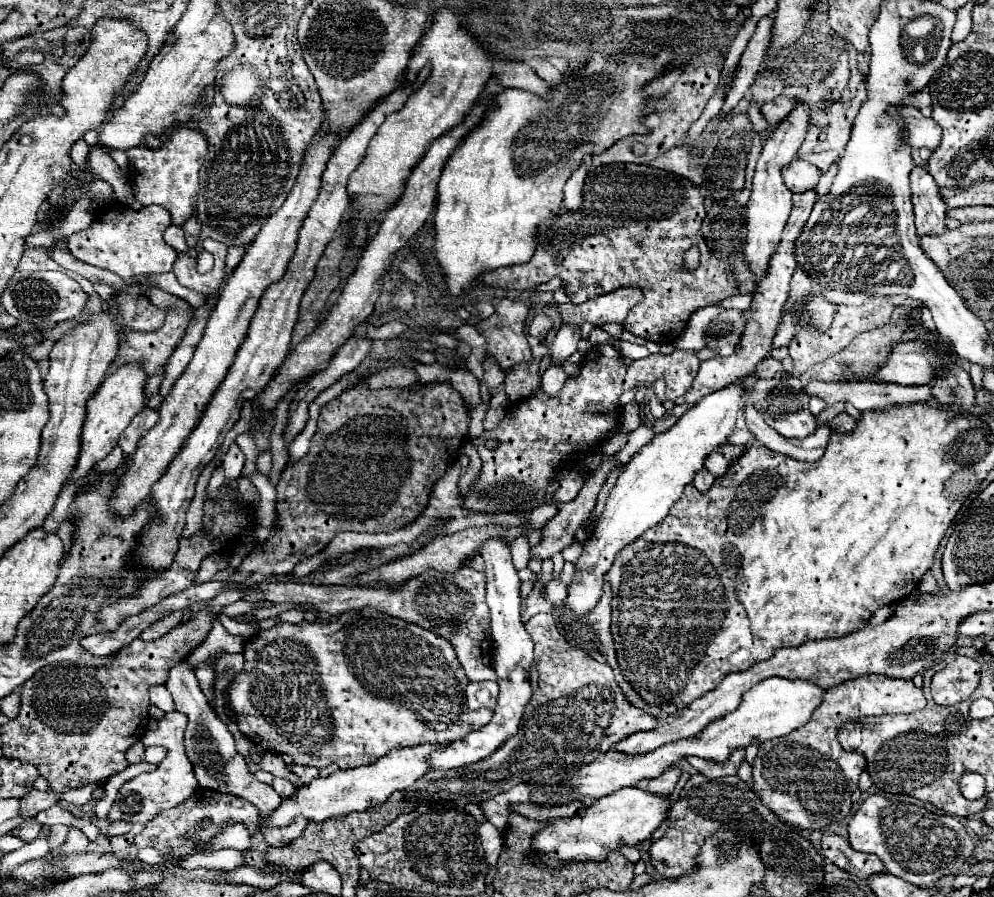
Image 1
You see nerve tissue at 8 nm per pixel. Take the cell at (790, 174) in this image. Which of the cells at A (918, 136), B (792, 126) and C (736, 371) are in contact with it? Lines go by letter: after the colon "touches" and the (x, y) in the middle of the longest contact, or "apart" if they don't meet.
A: apart
B: touches (782, 176)
C: touches (803, 192)

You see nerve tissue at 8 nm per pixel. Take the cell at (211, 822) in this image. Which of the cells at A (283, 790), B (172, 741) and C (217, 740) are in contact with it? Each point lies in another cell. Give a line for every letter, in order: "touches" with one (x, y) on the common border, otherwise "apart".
A: apart
B: touches (173, 806)
C: touches (235, 796)

